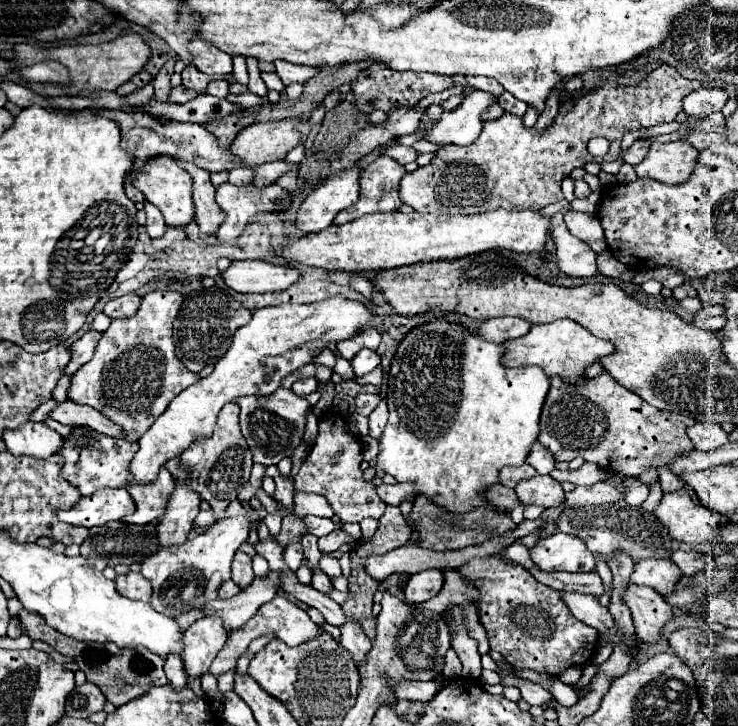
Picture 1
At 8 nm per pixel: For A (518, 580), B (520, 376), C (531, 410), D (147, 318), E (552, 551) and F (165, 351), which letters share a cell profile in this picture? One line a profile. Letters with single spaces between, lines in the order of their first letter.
A
B C
D F
E

